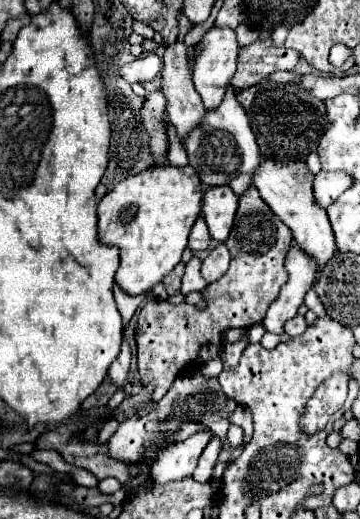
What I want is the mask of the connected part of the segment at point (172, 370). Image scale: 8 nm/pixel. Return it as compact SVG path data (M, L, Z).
M251 187L247 195L239 197L235 225L231 229L229 239L225 241L225 245L231 251L229 271L221 279L217 279L215 283L209 283L201 291L205 307L199 309L199 307L187 305L187 303L169 305L167 301L161 301L161 299L153 299L153 301L145 303L145 307L139 311L139 319L137 319L137 327L135 327L135 341L137 341L137 369L141 375L141 383L153 385L151 401L159 401L181 373L189 371L195 365L205 365L207 361L219 357L219 353L223 349L223 333L227 329L251 327L251 325L263 321L271 301L275 301L275 297L279 297L279 289L287 283L287 271L283 267L283 261L291 249L291 243L293 243L291 229L287 229L287 225L283 225L271 213L267 203L259 197L257 189Z

